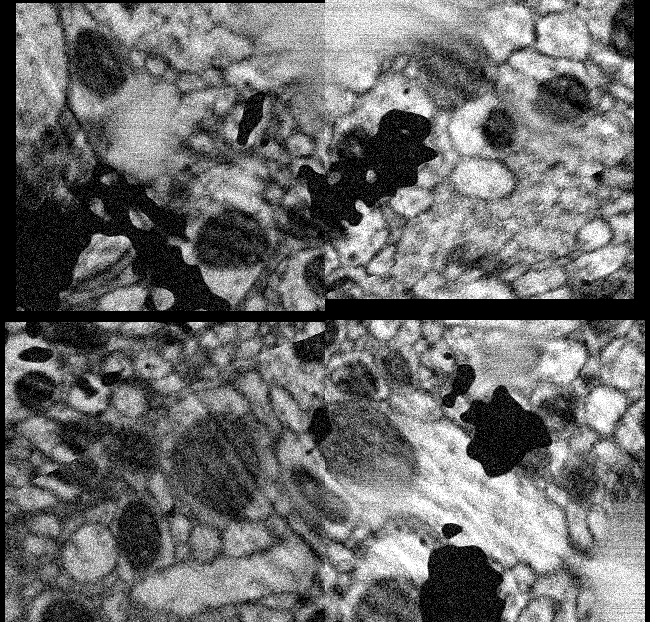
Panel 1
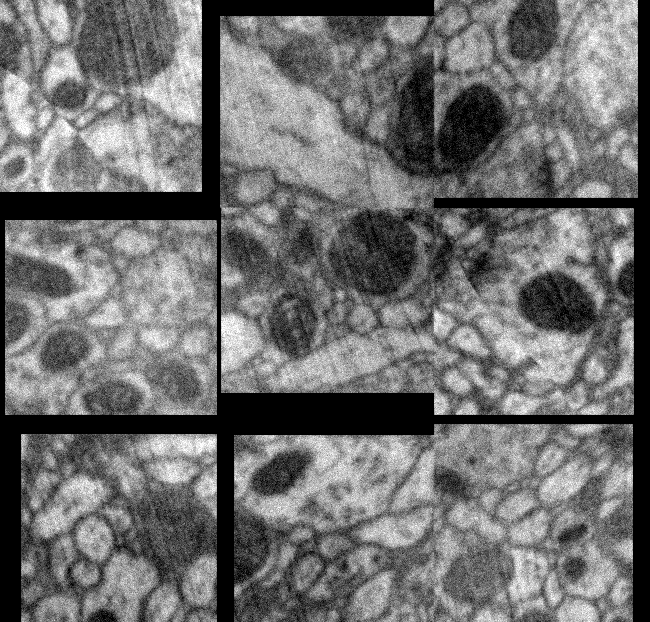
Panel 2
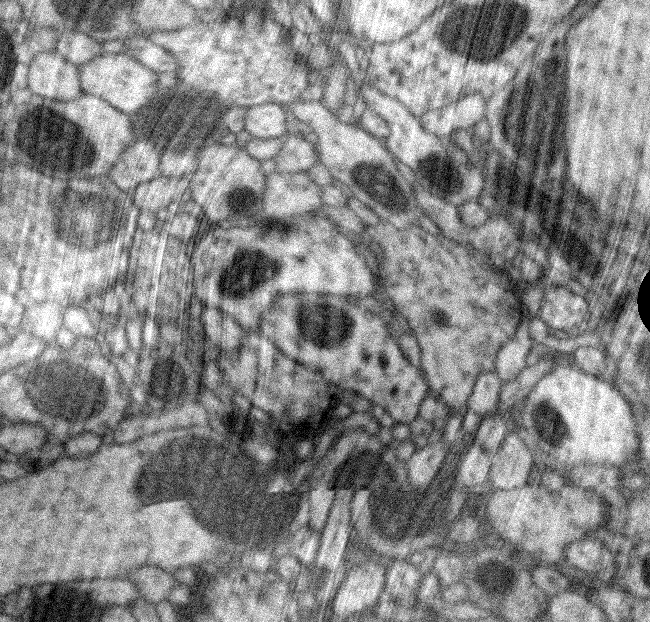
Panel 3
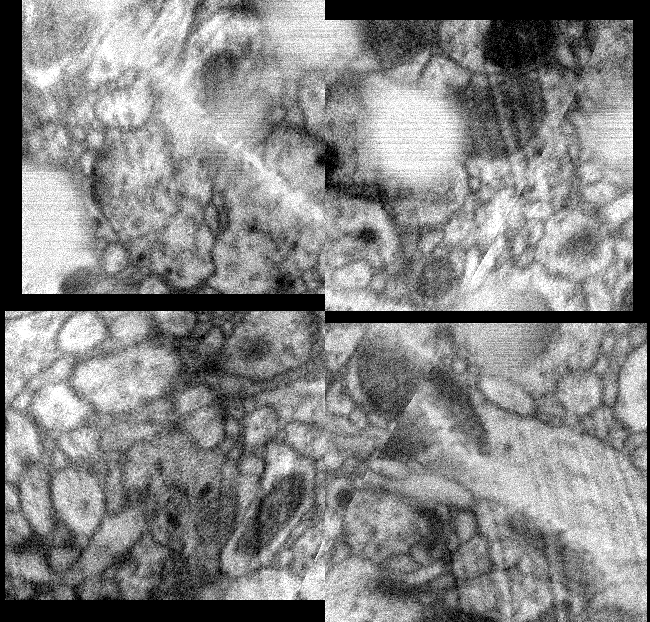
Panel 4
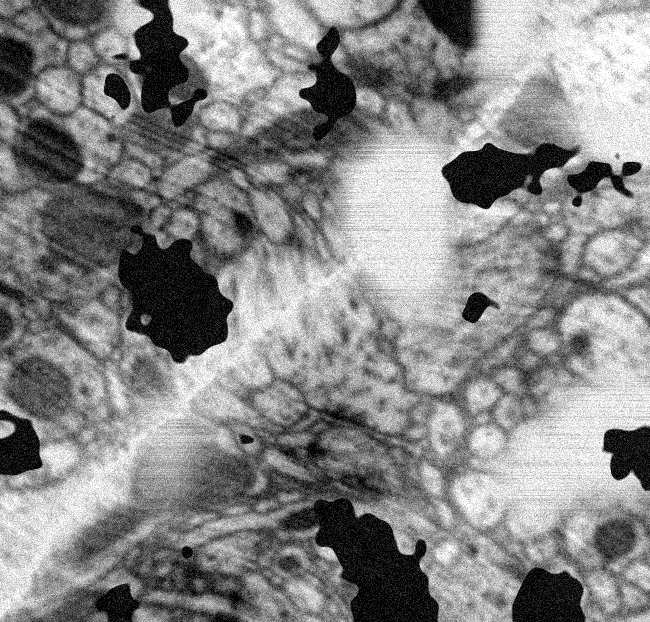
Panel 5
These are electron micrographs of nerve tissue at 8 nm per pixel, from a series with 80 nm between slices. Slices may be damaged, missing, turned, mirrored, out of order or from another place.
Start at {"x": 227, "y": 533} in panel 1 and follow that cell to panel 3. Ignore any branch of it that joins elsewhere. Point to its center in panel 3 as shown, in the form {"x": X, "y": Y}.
{"x": 365, "y": 583}

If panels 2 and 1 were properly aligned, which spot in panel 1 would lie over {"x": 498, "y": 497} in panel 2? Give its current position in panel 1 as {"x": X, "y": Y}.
{"x": 533, "y": 272}

